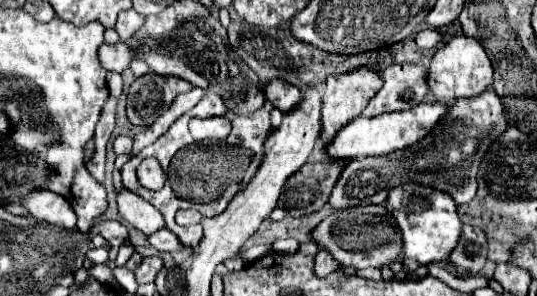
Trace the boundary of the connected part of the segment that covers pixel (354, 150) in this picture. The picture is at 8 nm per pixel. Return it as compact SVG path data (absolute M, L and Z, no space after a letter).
M423 102L423 104L417 104L409 110L381 114L375 118L359 116L337 132L327 154L333 158L351 158L353 160L353 158L365 158L365 156L385 156L385 154L391 154L395 150L409 148L409 146L417 144L419 138L425 138L443 118L447 118L447 112L449 112L447 104Z

